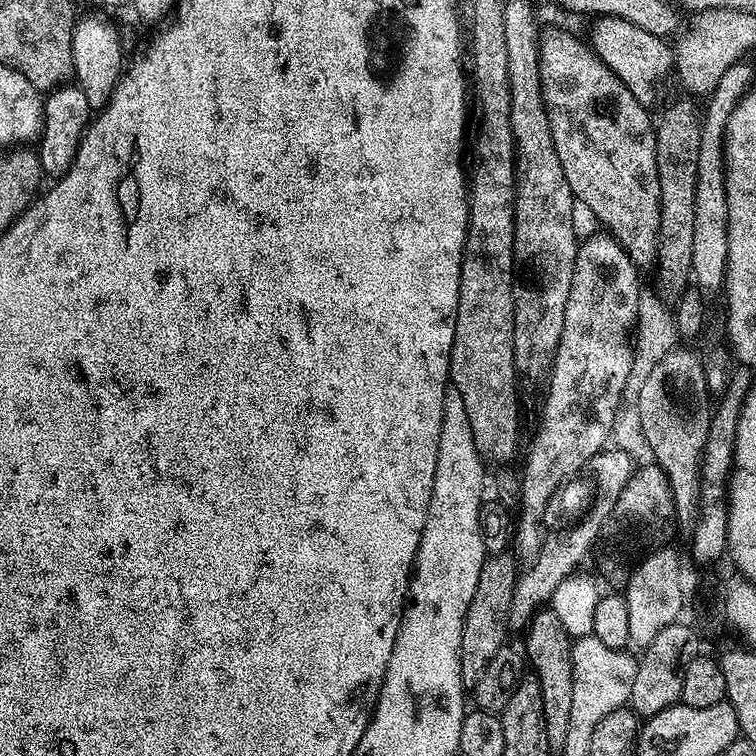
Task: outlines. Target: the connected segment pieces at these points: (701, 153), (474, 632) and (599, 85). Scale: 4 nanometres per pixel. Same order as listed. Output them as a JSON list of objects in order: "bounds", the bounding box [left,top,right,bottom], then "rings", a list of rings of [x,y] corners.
[{"bounds":[691,62,754,289],"rings":[[[748,62],[730,66],[718,86],[707,97],[708,109],[703,109],[698,146],[698,174],[694,186],[694,254],[692,255],[691,279],[695,287],[723,289],[728,257],[728,207],[726,206],[726,182],[724,181],[724,130],[734,106],[754,82]]]},{"bounds":[460,550,518,685],"rings":[[[508,550],[493,552],[484,557],[484,565],[478,574],[477,585],[474,586],[474,596],[468,603],[460,639],[460,669],[465,685],[475,684],[480,671],[496,657],[500,648],[505,647],[504,635],[510,632],[508,610],[518,575],[516,564],[517,557]]]},{"bounds":[539,32,660,266],"rings":[[[548,32],[539,37],[540,49],[540,93],[544,99],[544,107],[548,109],[550,134],[554,138],[554,150],[558,150],[558,162],[562,162],[562,174],[566,174],[566,182],[570,182],[570,190],[575,199],[585,204],[602,223],[607,231],[615,237],[624,248],[624,253],[638,266],[655,265],[656,242],[658,238],[658,222],[660,221],[660,187],[658,186],[658,162],[656,161],[656,130],[653,117],[648,117],[649,109],[626,90],[624,83],[607,68],[592,51],[587,43],[584,44],[576,36],[568,32]]]}]

